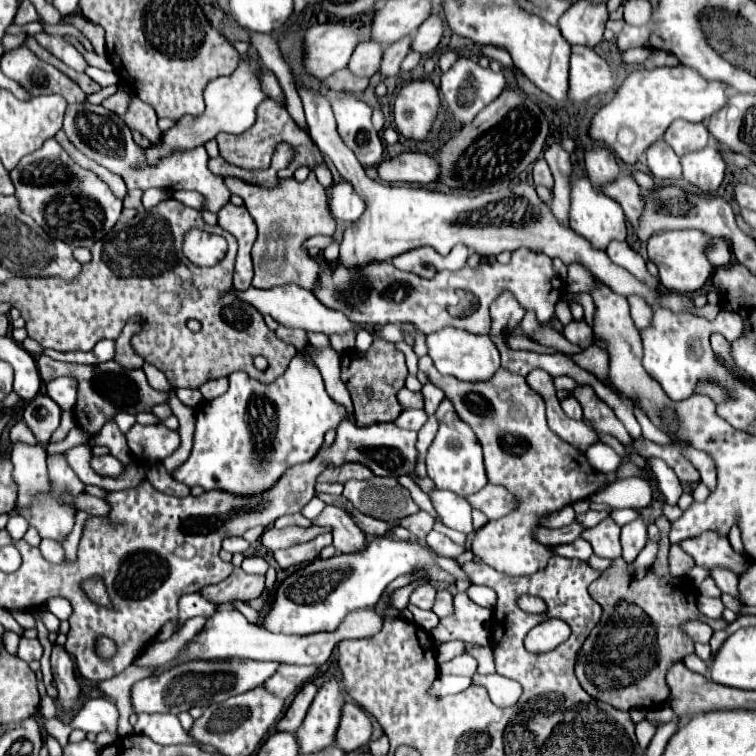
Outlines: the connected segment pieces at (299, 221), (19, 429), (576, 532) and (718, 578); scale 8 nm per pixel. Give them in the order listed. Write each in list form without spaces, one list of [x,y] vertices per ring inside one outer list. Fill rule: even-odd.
[[[310,173],[306,181],[280,179],[276,189],[260,189],[256,185],[248,185],[240,179],[226,177],[224,185],[228,185],[232,195],[240,195],[244,199],[246,209],[254,217],[258,225],[258,239],[252,249],[254,261],[254,281],[252,285],[258,289],[270,289],[276,285],[300,285],[304,289],[312,289],[318,277],[320,263],[308,255],[304,249],[304,241],[314,235],[332,235],[334,233],[334,219],[328,211],[326,189],[318,183],[316,175]]]
[[[18,421],[12,429],[10,429],[10,439],[12,441],[22,441],[22,443],[34,443],[36,437],[34,433],[28,429],[28,425],[24,421]]]
[[[574,521],[568,527],[560,527],[560,529],[546,529],[546,527],[536,527],[534,529],[534,537],[536,541],[540,541],[542,545],[564,545],[564,543],[572,543],[580,537],[584,529]]]
[[[714,567],[714,569],[710,569],[710,575],[714,577],[714,581],[716,581],[716,585],[720,587],[720,591],[738,597],[738,589],[736,589],[736,585],[738,585],[738,575],[736,575],[736,573],[732,573],[732,571],[724,569],[724,567]]]

